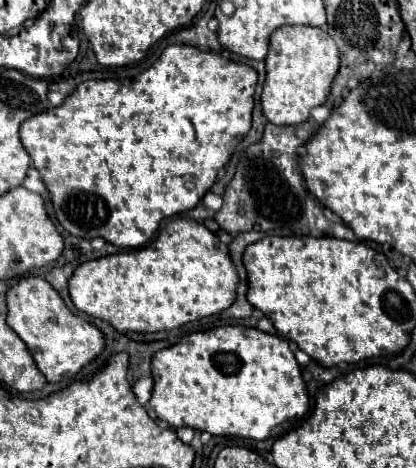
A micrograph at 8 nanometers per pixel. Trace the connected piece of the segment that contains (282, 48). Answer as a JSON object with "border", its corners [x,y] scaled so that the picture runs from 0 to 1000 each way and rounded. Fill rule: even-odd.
{"border":[[[678,56],[663,64],[649,81],[630,197],[630,235],[639,256],[663,269],[716,269],[740,261],[745,235],[788,214],[813,145],[817,107],[784,64],[750,56]]]}

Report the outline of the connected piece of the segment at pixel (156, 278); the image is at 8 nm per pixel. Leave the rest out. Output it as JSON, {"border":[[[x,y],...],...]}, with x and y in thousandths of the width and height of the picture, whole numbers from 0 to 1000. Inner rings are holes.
{"border":[[[418,466],[394,479],[380,509],[356,526],[313,538],[284,538],[202,560],[163,598],[163,620],[178,654],[226,679],[260,684],[284,709],[385,709],[418,705],[447,688],[481,684],[553,658],[567,641],[572,581],[543,521],[524,513],[490,479],[452,466]]]}

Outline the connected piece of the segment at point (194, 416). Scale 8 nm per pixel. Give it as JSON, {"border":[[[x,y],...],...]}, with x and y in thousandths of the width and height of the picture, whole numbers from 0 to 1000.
{"border":[[[524,697],[510,705],[442,718],[428,735],[394,744],[365,765],[370,833],[361,863],[375,889],[413,915],[466,915],[514,932],[582,932],[639,940],[649,919],[697,893],[731,893],[745,876],[745,846],[707,752],[673,718],[591,697]]]}

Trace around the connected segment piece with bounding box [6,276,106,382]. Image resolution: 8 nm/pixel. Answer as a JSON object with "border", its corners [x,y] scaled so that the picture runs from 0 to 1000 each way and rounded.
{"border":[[[72,590],[29,607],[14,628],[14,645],[19,697],[63,731],[91,791],[115,816],[154,816],[154,808],[183,803],[255,744],[250,709],[221,688],[173,671],[149,632],[101,590]]]}

